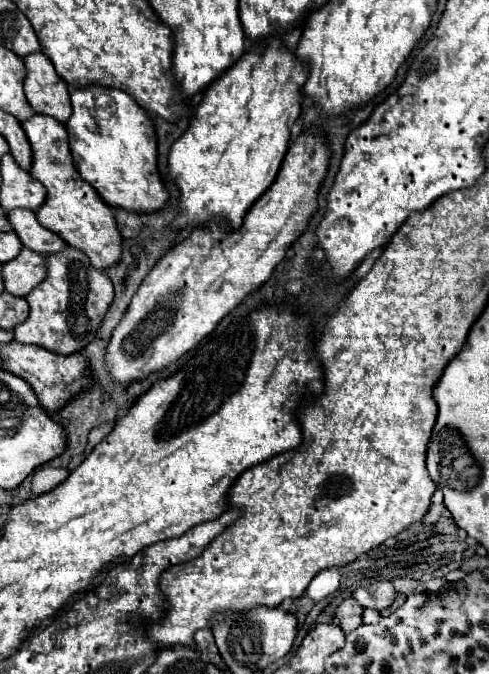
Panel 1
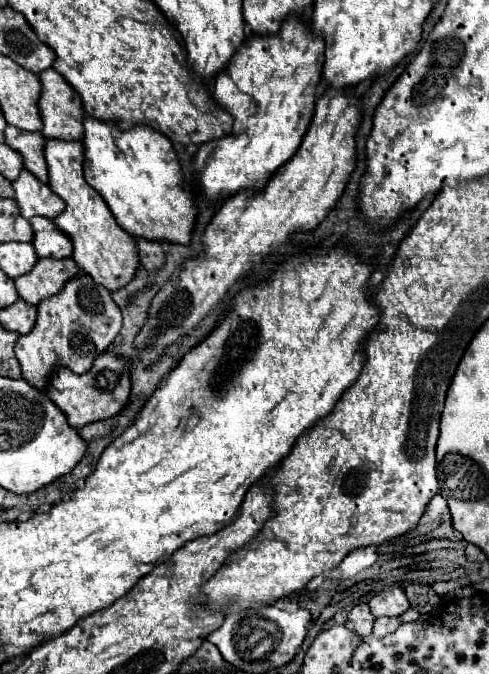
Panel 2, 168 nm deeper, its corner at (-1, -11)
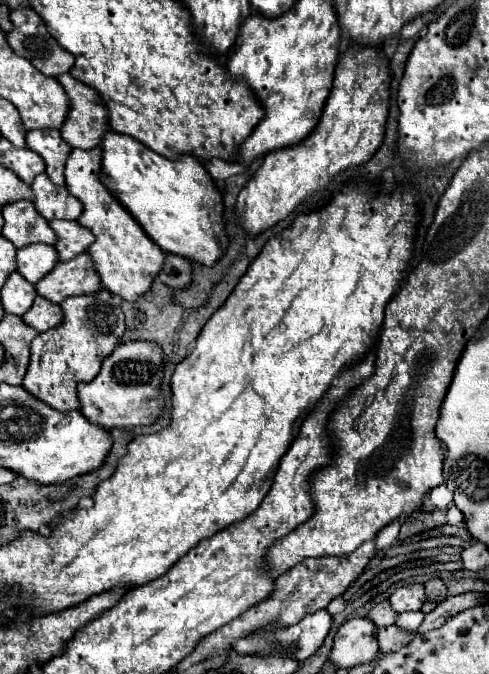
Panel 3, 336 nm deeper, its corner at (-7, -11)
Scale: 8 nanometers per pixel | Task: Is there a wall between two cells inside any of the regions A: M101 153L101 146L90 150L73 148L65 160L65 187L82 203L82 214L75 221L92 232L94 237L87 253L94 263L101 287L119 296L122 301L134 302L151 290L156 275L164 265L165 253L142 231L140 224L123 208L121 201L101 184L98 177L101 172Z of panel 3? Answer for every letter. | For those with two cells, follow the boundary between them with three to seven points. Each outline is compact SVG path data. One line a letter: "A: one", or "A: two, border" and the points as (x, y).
A: one

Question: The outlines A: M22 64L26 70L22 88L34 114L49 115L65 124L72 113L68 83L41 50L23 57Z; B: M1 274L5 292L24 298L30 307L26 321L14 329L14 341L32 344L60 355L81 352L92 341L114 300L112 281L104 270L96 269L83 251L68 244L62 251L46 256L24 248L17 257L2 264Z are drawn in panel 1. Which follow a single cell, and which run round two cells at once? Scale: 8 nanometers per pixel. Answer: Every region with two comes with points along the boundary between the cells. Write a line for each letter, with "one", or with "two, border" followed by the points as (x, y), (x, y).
A: one
B: two, border (46, 256), (44, 258), (44, 278), (23, 297)

